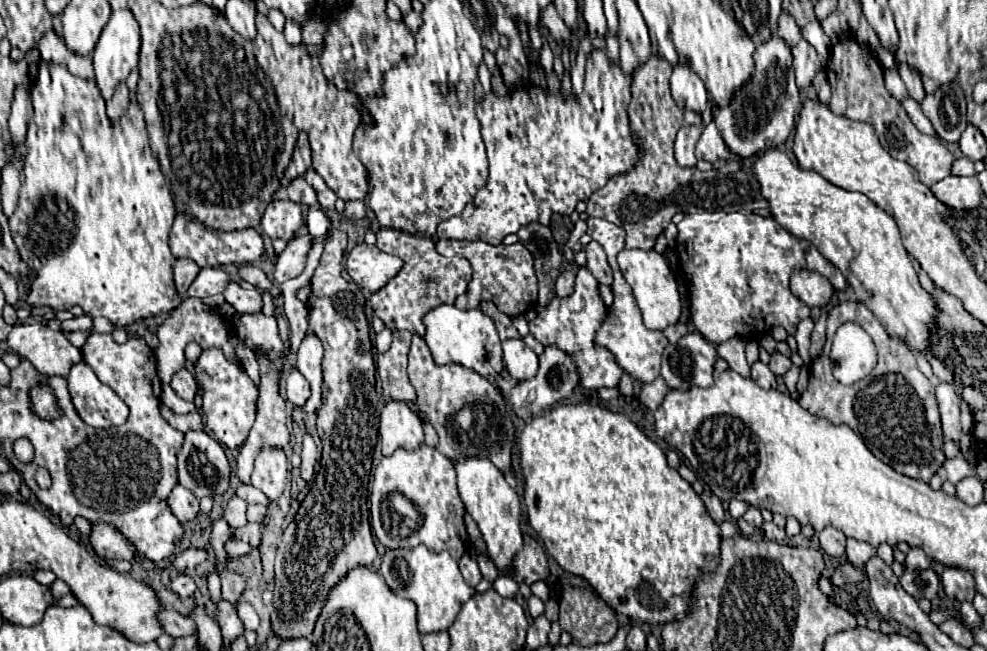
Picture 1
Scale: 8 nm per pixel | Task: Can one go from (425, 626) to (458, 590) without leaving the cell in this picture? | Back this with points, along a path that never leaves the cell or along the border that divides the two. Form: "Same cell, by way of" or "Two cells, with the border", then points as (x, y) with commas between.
Same cell, by way of (427, 624), (440, 604)

